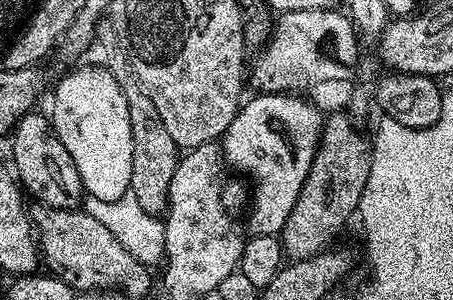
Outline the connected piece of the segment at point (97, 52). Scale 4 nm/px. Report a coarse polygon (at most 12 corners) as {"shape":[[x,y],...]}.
{"shape":[[97,23],[91,57],[109,71],[132,127],[130,190],[161,216],[179,158],[115,27]]}

